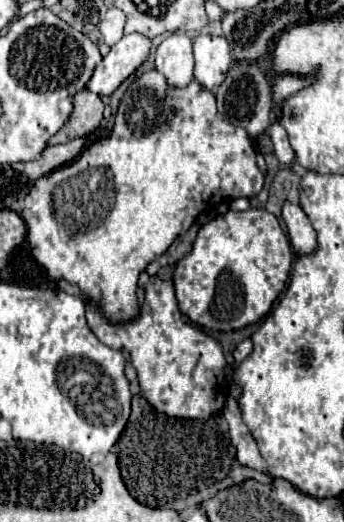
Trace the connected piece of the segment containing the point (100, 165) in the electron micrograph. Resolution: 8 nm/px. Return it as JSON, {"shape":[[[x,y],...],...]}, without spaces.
{"shape":[[[151,69],[151,71],[145,71],[141,77],[137,77],[127,87],[127,91],[123,93],[111,135],[107,139],[99,139],[99,141],[93,141],[91,145],[87,145],[85,151],[77,159],[73,159],[73,163],[67,163],[67,165],[51,171],[49,175],[45,175],[43,179],[35,181],[35,185],[31,187],[31,193],[27,193],[27,197],[25,197],[25,207],[23,207],[21,217],[27,223],[27,241],[29,241],[29,247],[31,247],[31,255],[37,261],[37,265],[47,271],[47,275],[51,279],[65,279],[71,285],[77,285],[89,301],[95,301],[97,305],[101,305],[107,319],[129,321],[131,317],[137,315],[135,293],[137,293],[139,273],[153,259],[163,255],[169,249],[169,245],[193,225],[197,215],[203,211],[203,201],[209,201],[209,199],[231,201],[231,199],[237,199],[237,197],[251,199],[251,197],[259,195],[259,191],[263,189],[263,179],[265,177],[263,177],[263,171],[257,165],[255,149],[253,149],[249,133],[243,127],[231,125],[231,123],[223,121],[223,117],[219,117],[215,95],[209,89],[205,89],[197,81],[191,81],[187,87],[181,87],[181,89],[167,85],[167,79],[157,69]]]}

